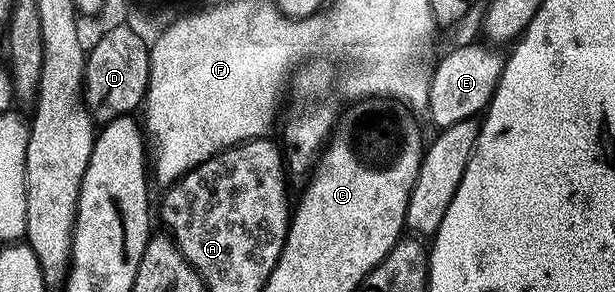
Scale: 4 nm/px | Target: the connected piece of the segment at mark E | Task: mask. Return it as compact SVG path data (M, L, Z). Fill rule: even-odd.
M473 42L463 44L460 47L453 47L440 60L440 65L436 68L436 73L432 76L432 81L428 84L426 95L429 98L429 112L432 124L436 124L437 129L449 128L455 122L460 122L477 117L483 113L488 104L492 101L492 96L496 92L496 87L500 81L500 76L504 72L503 55L499 56L487 43Z

